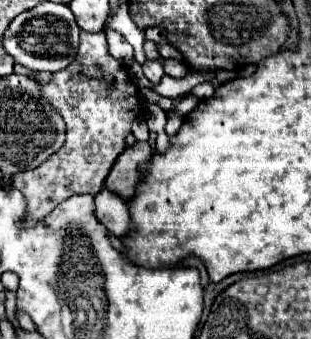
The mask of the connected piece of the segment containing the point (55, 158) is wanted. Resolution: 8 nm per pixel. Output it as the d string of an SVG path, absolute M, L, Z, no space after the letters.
M81 31L79 39L81 45L75 61L67 69L53 73L49 83L29 77L39 85L43 99L65 119L67 141L37 169L19 171L11 177L11 185L27 199L27 211L21 219L23 229L35 227L49 215L49 211L53 211L71 195L99 193L113 159L117 159L125 147L125 139L131 133L133 121L141 115L145 117L145 109L139 99L139 87L133 83L127 69L107 51L105 31Z

